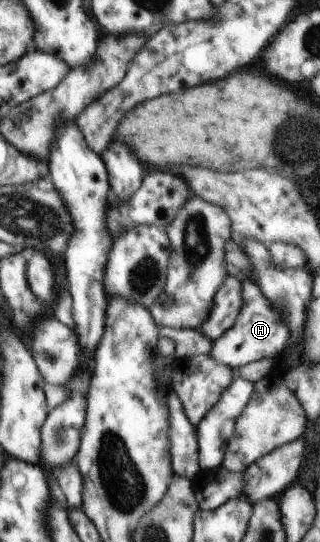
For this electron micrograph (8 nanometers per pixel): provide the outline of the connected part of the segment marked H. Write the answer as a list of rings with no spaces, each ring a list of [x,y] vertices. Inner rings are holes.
[[[247,280],[242,283],[242,308],[236,322],[224,334],[221,334],[213,343],[209,355],[221,365],[229,366],[237,372],[242,365],[251,361],[277,358],[286,349],[290,340],[290,327],[282,317],[272,308],[268,299],[263,295],[261,288]]]

